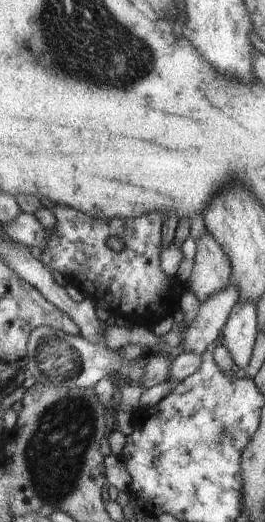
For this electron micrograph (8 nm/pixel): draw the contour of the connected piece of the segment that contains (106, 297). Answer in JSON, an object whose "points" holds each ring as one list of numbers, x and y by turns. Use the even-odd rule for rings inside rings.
{"points":[[47,203,47,207,51,209,55,223,51,229,45,229,47,239,45,245,37,251,37,257,47,269,59,273,65,281,69,281,85,297,85,301,89,299,95,307,103,303,109,317,115,317,129,329,153,329,163,319,175,317,175,313,181,311,179,299,183,295,183,283,169,277,161,265,165,223,165,213,161,209,133,219,99,219,61,203],[111,235,121,237,121,241,125,243,125,249,121,253,113,251,107,245,107,239]]}

